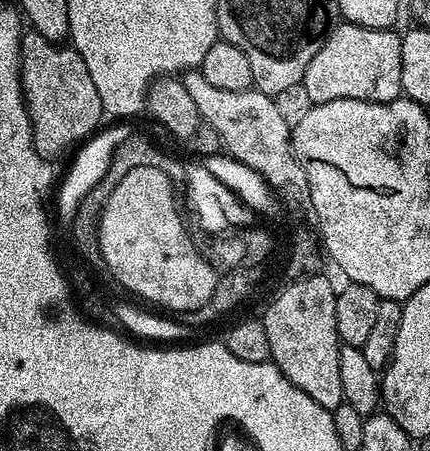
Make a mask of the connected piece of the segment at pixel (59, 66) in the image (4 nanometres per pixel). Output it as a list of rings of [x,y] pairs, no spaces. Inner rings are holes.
[[[33,29],[24,30],[19,41],[19,83],[23,87],[23,99],[27,102],[31,118],[35,148],[44,157],[55,160],[62,155],[70,156],[100,130],[101,121],[105,119],[101,97],[93,86],[93,77],[89,77],[89,69],[85,69],[85,61],[81,61],[81,53],[77,53],[74,47],[43,37]]]

